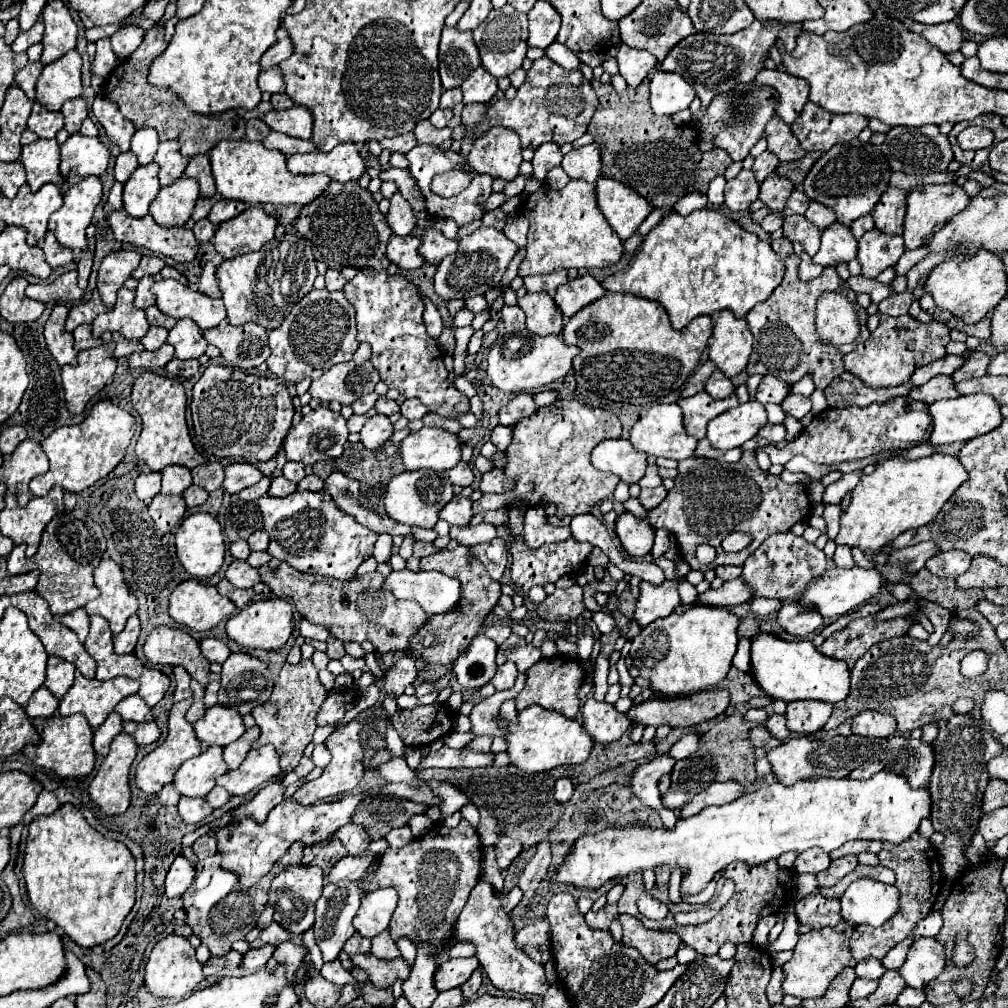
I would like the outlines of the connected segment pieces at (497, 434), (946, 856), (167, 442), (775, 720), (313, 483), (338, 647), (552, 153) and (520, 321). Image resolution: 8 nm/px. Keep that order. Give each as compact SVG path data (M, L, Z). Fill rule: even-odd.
M498 425L492 431L492 437L490 437L490 441L498 447L498 451L504 451L508 447L510 439L512 439L512 429L510 427L502 427L502 425Z
M956 715L948 721L946 729L940 729L938 739L934 741L936 747L936 767L930 779L930 819L936 831L944 833L944 843L940 845L940 865L946 879L958 877L968 861L964 859L962 851L970 845L970 839L978 827L982 817L980 799L984 795L984 787L988 785L988 771L986 763L1004 751L1002 743L994 739L994 735L982 725L982 721L968 719L968 715Z
M144 371L134 381L132 403L134 403L134 409L142 417L142 433L136 441L136 457L144 461L152 471L162 471L166 465L184 465L192 469L196 465L206 463L206 459L198 455L190 439L188 425L184 419L186 393L184 393L184 387L176 379L168 379L168 377Z
M772 715L772 717L766 721L766 729L768 729L776 739L780 739L780 741L784 741L784 739L790 737L790 731L788 731L788 727L786 727L784 715Z
M306 475L300 483L298 483L298 491L322 491L324 481L318 475Z
M328 637L326 639L326 643L328 643L328 651L326 651L326 655L330 657L330 659L342 659L344 657L344 643L342 641L338 641L336 637Z
M544 143L540 145L536 151L534 151L534 159L532 159L532 165L534 165L534 177L538 181L544 181L548 171L552 167L558 167L562 161L562 151L556 143Z
M504 305L500 313L502 313L502 321L504 321L504 327L506 327L508 333L516 333L516 331L524 331L526 329L526 325L524 325L526 315L518 305L514 305L514 307Z

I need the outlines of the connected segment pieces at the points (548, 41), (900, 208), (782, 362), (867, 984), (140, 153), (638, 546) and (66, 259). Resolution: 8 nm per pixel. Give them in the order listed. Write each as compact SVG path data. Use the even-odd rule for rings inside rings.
M536 1L534 7L528 11L528 23L530 23L530 35L528 45L530 47L542 47L546 49L556 41L558 29L560 29L560 15L558 11L544 1Z
M888 187L872 209L876 229L888 235L902 235L906 215L906 191Z
M786 237L774 239L772 249L780 255L780 259L784 261L786 273L782 283L772 291L772 295L754 305L748 315L748 327L754 335L754 349L750 355L750 363L746 367L746 371L750 375L760 373L760 375L774 375L786 383L796 383L806 375L812 375L812 381L816 385L816 389L824 389L828 387L828 383L832 379L836 379L838 375L844 373L844 363L842 363L842 355L850 353L859 343L866 341L870 336L870 331L866 327L868 321L868 313L866 309L862 309L856 303L856 293L852 289L848 289L846 281L842 281L836 275L834 267L824 267L822 275L818 275L816 279L810 281L800 281L798 279L798 265L800 265L800 257L796 257L794 249L792 249L792 241L788 241ZM822 291L836 291L836 293L844 293L852 303L856 303L856 311L860 315L860 335L854 343L846 344L844 347L828 347L824 343L820 343L818 335L816 335L816 327L814 327L814 309L816 309L816 299Z
M856 979L852 989L850 989L850 999L860 999L860 997L868 997L870 993L876 991L876 981L870 979Z
M138 129L130 141L130 151L138 157L140 165L152 163L152 157L156 153L160 139L156 129Z
M628 511L616 519L616 535L630 557L644 557L654 545L654 529Z
M52 231L46 233L44 243L42 243L42 249L44 249L46 261L48 261L48 265L50 265L52 269L64 267L64 265L68 265L68 263L72 261L72 251L70 251L68 247L60 245L60 243L56 241L56 237L52 235Z

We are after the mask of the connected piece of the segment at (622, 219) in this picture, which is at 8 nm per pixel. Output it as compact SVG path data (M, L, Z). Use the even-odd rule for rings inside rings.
M600 177L596 181L596 199L606 221L610 223L610 227L618 233L622 241L632 237L636 227L652 211L648 201L640 199L636 191L608 177Z

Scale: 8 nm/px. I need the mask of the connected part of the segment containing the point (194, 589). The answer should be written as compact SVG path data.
M190 579L182 581L170 595L170 617L194 631L208 631L234 613L236 605L220 597L214 585Z

